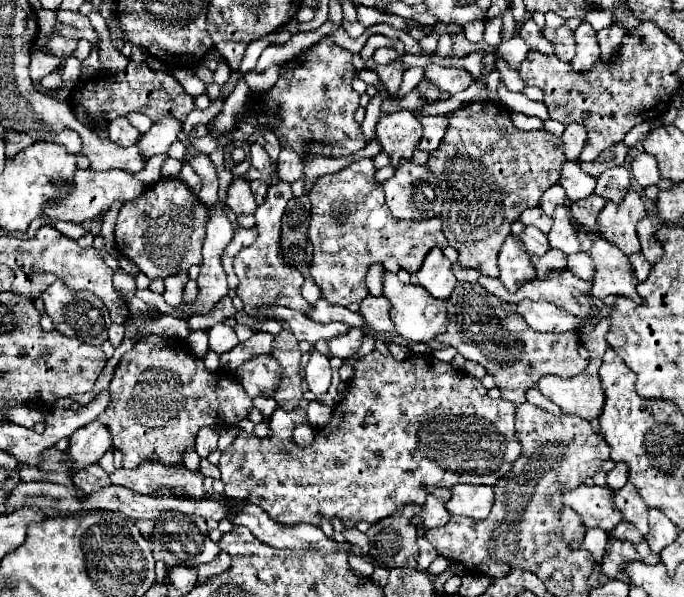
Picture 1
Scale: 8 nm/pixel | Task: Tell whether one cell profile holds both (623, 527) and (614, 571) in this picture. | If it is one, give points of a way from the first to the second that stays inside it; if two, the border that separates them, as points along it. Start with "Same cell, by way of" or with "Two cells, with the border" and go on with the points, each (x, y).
Two cells, with the border (610, 536), (621, 541), (630, 541), (635, 546)

